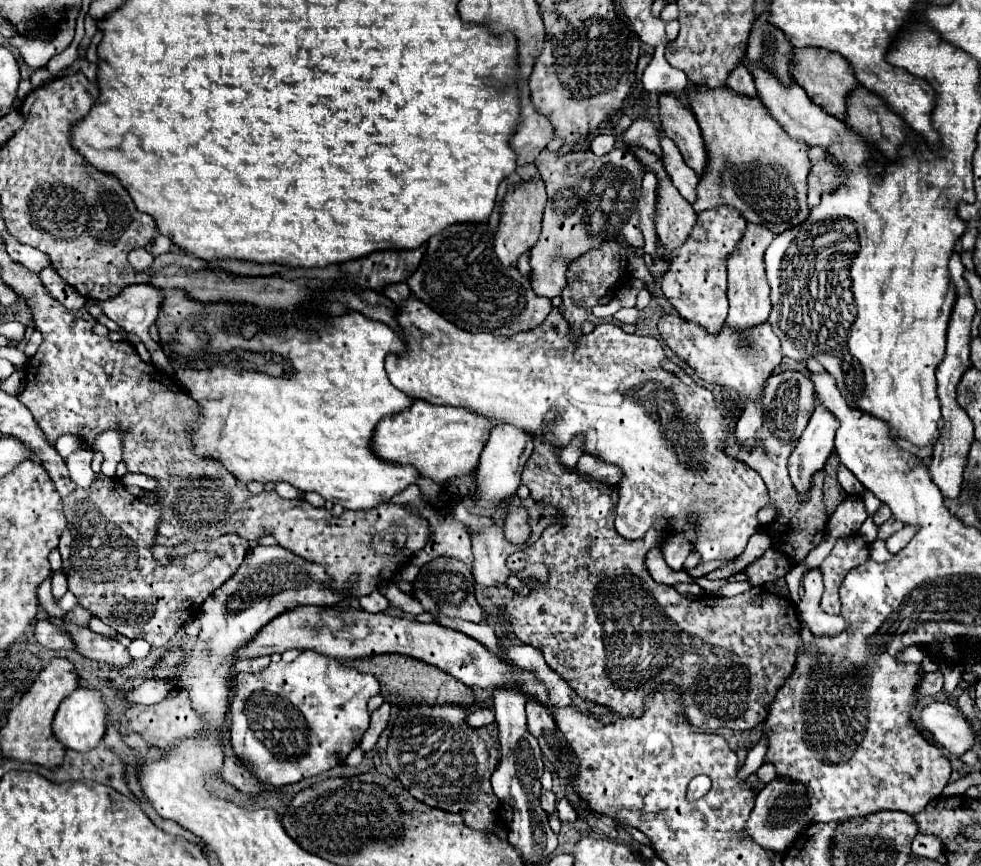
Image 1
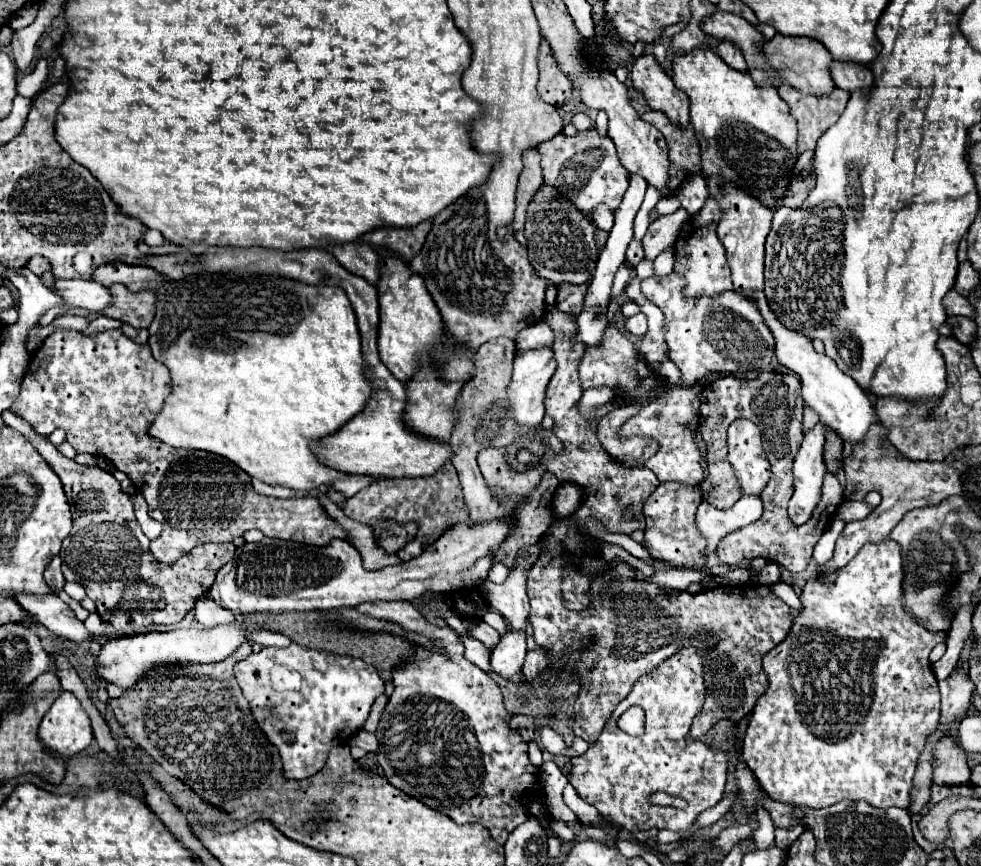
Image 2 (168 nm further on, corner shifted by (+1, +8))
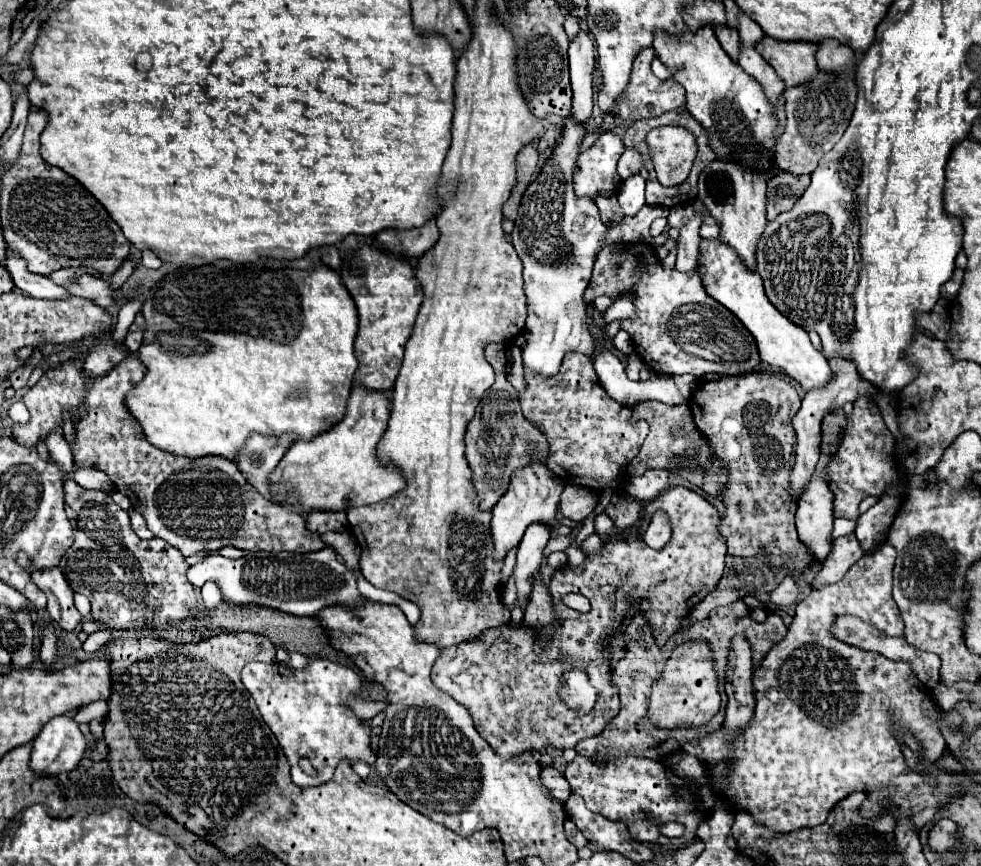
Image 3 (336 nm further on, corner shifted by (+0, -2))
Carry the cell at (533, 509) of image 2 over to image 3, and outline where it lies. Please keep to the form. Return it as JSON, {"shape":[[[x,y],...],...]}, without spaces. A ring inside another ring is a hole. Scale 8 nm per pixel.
{"shape":[[[489,343],[485,349],[485,359],[495,369],[495,383],[483,395],[465,435],[465,443],[467,443],[465,457],[473,471],[473,485],[481,497],[479,511],[491,511],[497,505],[497,501],[503,497],[503,493],[509,487],[509,479],[513,471],[529,465],[533,460],[546,463],[549,457],[549,443],[545,435],[541,435],[541,431],[535,429],[523,417],[517,391],[507,381],[507,349],[503,345]],[[530,444],[533,444],[533,447],[529,448]],[[532,451],[536,452],[536,455],[530,454]]]}

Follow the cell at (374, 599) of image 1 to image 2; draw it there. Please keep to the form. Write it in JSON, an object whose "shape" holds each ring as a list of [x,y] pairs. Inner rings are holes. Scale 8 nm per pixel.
{"shape":[[[376,601],[376,603],[360,603],[356,607],[358,613],[368,617],[378,617],[380,621],[394,621],[402,629],[432,637],[432,641],[440,641],[442,649],[424,649],[424,645],[412,643],[416,649],[416,661],[412,665],[400,665],[394,669],[394,693],[382,713],[382,719],[376,729],[378,737],[378,763],[384,769],[386,779],[408,793],[410,797],[422,801],[424,805],[448,815],[454,823],[482,823],[494,837],[498,845],[504,845],[512,829],[528,821],[528,817],[536,817],[528,811],[530,797],[534,797],[540,785],[540,769],[534,767],[528,759],[528,743],[522,739],[520,731],[510,727],[512,713],[504,709],[502,691],[496,681],[472,665],[464,657],[464,643],[450,627],[436,627],[428,623],[422,613],[408,601]],[[408,741],[408,763],[392,761],[396,749]]]}

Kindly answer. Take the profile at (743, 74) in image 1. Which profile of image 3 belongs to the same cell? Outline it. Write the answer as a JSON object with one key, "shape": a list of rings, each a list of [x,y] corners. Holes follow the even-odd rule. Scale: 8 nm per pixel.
{"shape":[[[713,27],[713,31],[715,31],[721,47],[725,49],[725,53],[733,61],[737,61],[737,55],[739,55],[739,35],[737,35],[737,31],[733,27]]]}

